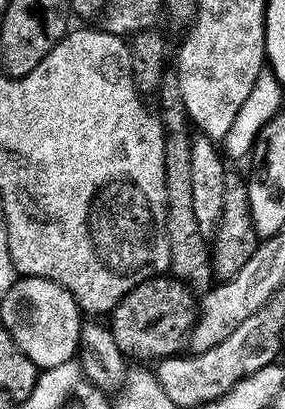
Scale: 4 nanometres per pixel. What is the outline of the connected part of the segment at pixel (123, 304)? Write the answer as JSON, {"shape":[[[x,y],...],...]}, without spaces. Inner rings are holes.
{"shape":[[[160,276],[150,278],[137,288],[130,290],[127,295],[120,300],[111,310],[109,315],[109,327],[112,332],[113,340],[116,341],[117,348],[128,359],[132,358],[155,358],[162,360],[170,358],[180,353],[179,345],[184,345],[189,331],[195,324],[195,315],[197,313],[197,298],[190,285],[179,281],[174,276]]]}

